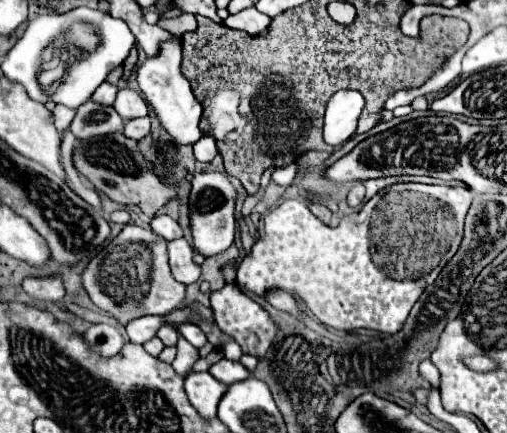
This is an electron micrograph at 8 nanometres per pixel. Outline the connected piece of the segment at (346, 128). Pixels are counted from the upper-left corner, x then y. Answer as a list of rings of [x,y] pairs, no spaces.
[[[339,90],[325,107],[323,139],[331,147],[341,147],[356,133],[357,120],[365,101],[361,93],[354,90]]]

